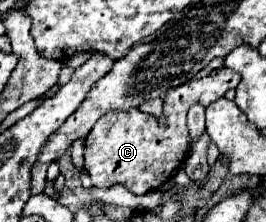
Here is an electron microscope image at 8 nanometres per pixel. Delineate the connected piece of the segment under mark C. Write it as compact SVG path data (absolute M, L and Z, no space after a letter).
M223 67L217 71L217 75L209 75L205 79L191 79L183 87L167 91L163 107L167 127L161 127L153 115L139 109L103 115L85 139L85 171L91 175L91 179L95 179L95 187L109 187L119 183L125 185L129 191L143 195L169 181L175 175L177 167L185 161L189 151L189 133L185 121L189 107L196 103L207 107L211 101L223 97L229 89L235 89L239 81L239 73Z

